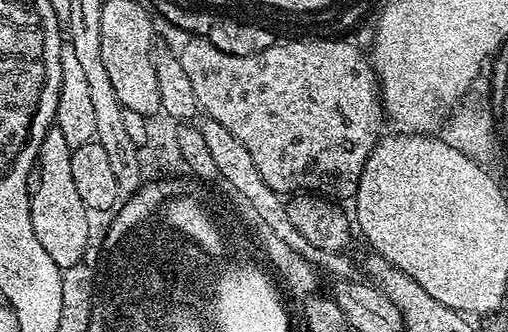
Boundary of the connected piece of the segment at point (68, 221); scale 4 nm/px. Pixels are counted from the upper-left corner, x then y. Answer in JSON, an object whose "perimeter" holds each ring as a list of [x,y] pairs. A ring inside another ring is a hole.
{"perimeter":[[[52,126],[42,140],[36,161],[36,189],[32,190],[30,221],[41,247],[62,271],[82,261],[88,252],[87,206],[74,186],[72,153],[59,128]],[[87,249],[87,250],[86,250]]]}

